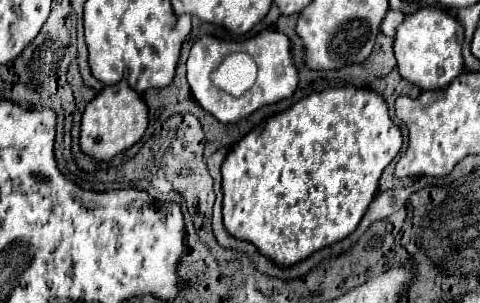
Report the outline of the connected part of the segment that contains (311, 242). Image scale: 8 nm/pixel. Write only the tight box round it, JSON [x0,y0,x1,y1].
[222,86,402,266]

